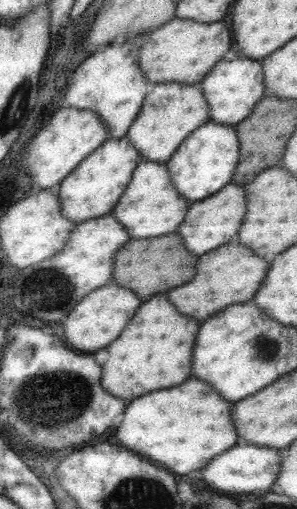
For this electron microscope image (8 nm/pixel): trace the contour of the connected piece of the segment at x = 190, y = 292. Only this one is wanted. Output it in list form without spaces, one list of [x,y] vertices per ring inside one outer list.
[[[225,244],[219,250],[203,254],[197,260],[195,278],[185,286],[177,286],[171,292],[167,292],[167,298],[175,304],[179,312],[193,316],[197,320],[207,320],[225,306],[251,301],[267,274],[267,268],[269,268],[269,260],[253,254],[253,250],[249,250],[247,246]]]

